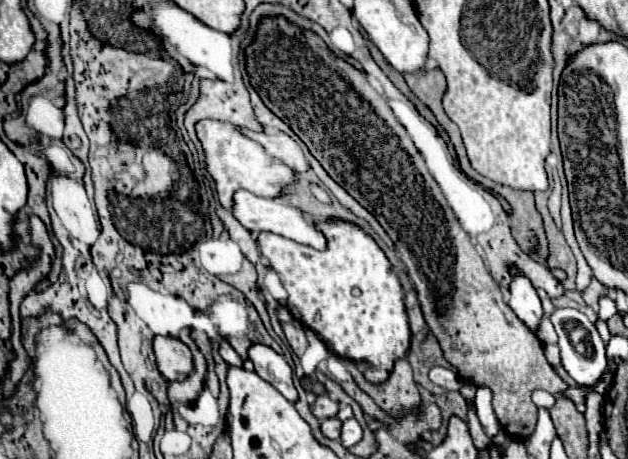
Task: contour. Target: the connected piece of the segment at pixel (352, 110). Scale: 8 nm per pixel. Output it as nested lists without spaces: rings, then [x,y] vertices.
[[[268,17],[262,21],[258,39],[246,49],[246,69],[250,83],[262,97],[264,105],[306,143],[308,151],[338,185],[342,185],[362,207],[374,213],[378,223],[390,235],[418,293],[426,325],[438,339],[446,361],[456,367],[460,379],[466,383],[488,387],[492,391],[494,413],[504,431],[518,441],[526,441],[536,427],[536,405],[530,399],[532,391],[544,389],[554,397],[560,397],[568,385],[548,365],[542,343],[504,301],[498,283],[484,265],[484,259],[460,227],[422,155],[416,151],[410,135],[398,123],[388,103],[372,89],[364,73],[338,59],[316,33],[298,29],[284,17]]]

